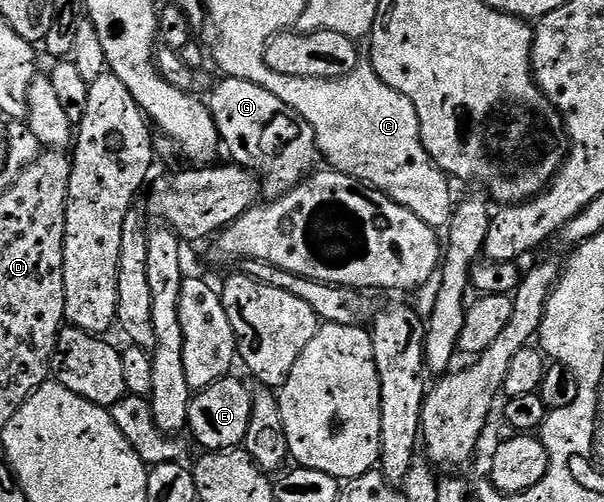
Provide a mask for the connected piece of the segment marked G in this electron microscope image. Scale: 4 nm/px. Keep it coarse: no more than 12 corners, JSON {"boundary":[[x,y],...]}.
{"boundary":[[224,77],[206,102],[269,200],[317,166],[314,129],[270,89]]}

